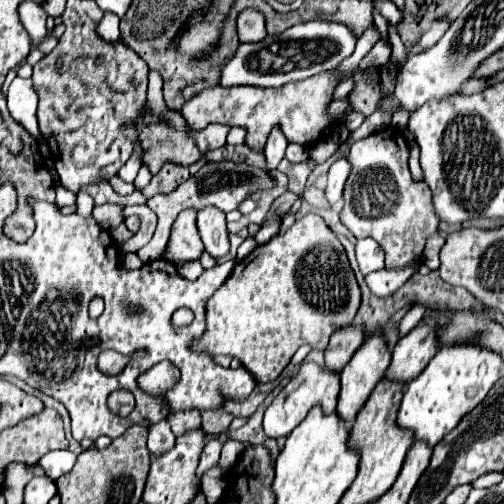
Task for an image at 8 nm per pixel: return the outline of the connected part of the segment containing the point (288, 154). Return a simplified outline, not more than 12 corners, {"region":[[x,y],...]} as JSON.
{"region":[[289,143],[285,158],[291,163],[301,163],[308,151],[296,143]]}

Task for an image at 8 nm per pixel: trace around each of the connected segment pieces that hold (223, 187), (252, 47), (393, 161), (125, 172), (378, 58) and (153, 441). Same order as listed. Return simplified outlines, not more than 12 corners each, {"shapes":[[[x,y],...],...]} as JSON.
{"shapes":[[[234,162],[204,164],[170,194],[148,200],[158,223],[137,255],[157,260],[176,216],[216,206],[236,210],[272,188],[264,170]],[[328,20],[240,44],[218,86],[280,88],[334,70],[356,34]],[[384,126],[354,142],[340,222],[388,270],[418,266],[440,222]],[[138,142],[132,158],[118,172],[124,182],[134,182],[140,170]],[[386,40],[364,56],[352,74],[358,70],[382,68],[390,60],[390,44]],[[168,420],[148,426],[150,454],[164,454],[176,436]]]}

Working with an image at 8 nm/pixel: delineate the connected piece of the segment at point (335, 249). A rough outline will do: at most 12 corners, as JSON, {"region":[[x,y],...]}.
{"region":[[318,214],[254,248],[190,350],[272,382],[360,288]]}

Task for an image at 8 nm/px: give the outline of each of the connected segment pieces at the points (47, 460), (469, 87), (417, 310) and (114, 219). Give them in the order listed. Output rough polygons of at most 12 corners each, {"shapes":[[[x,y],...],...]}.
{"shapes":[[[70,450],[48,452],[40,462],[48,478],[58,480],[76,464]],[[488,78],[471,79],[461,87],[463,95],[483,92]],[[414,304],[400,320],[400,336],[408,334],[426,314],[426,306]],[[94,206],[92,216],[106,230],[124,222],[123,206]]]}

